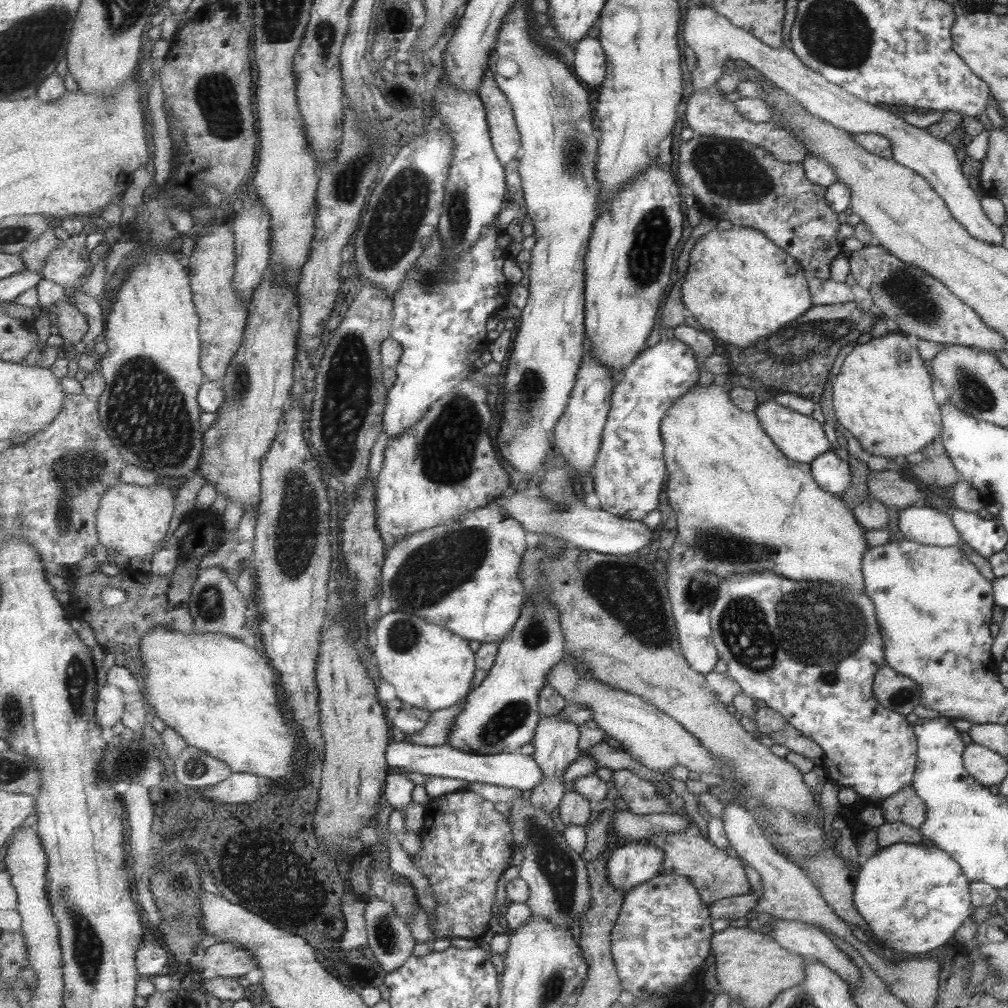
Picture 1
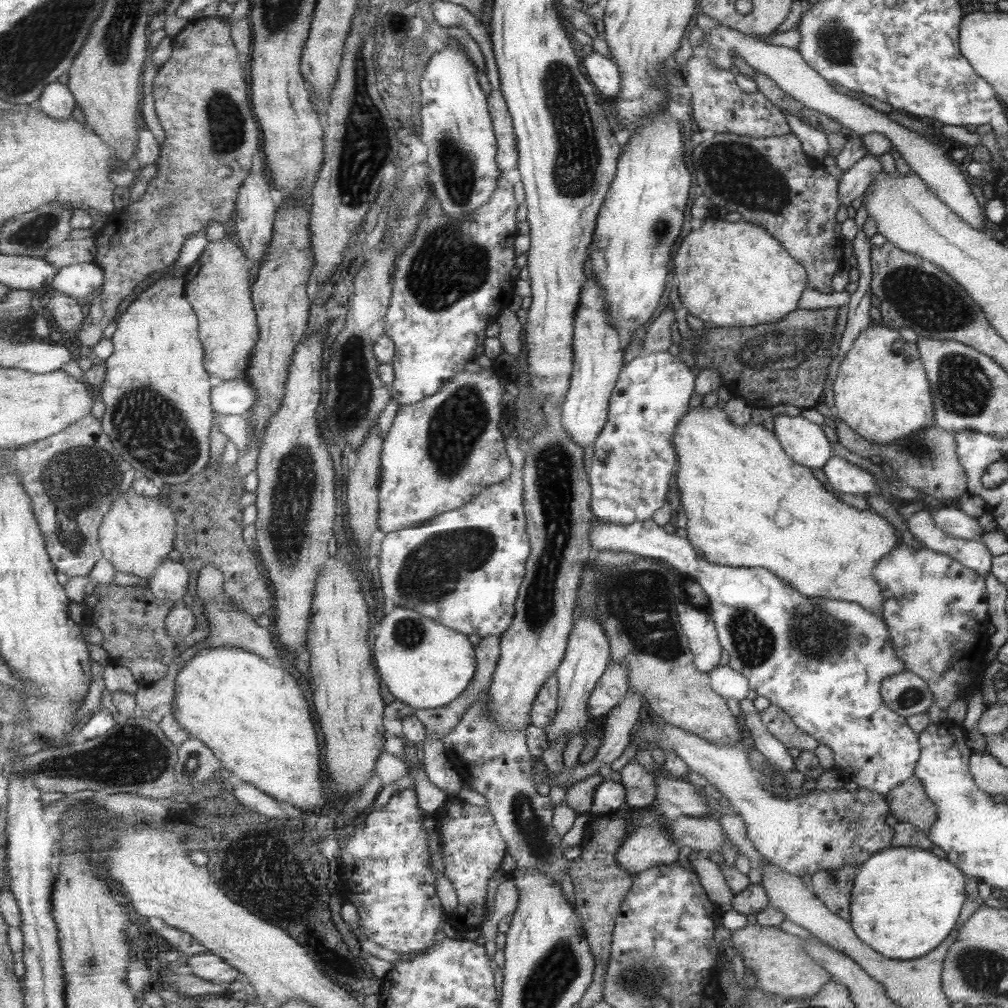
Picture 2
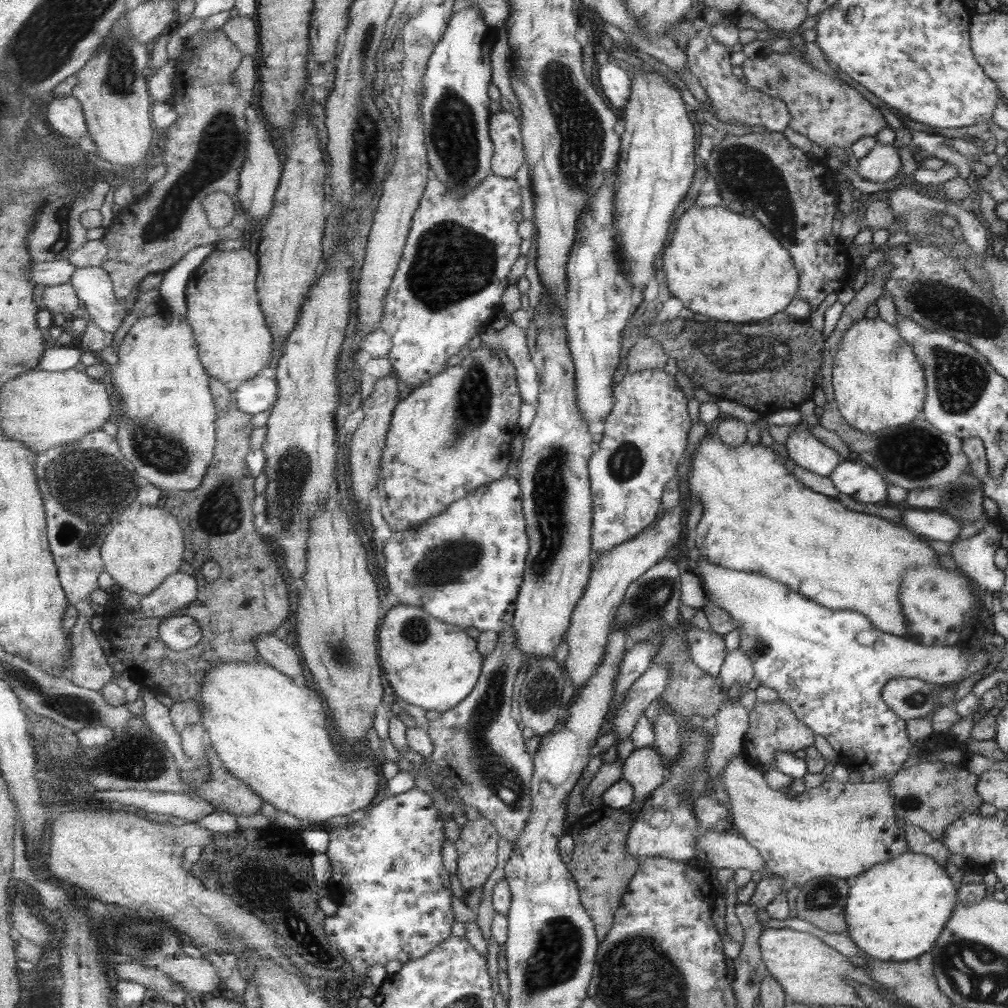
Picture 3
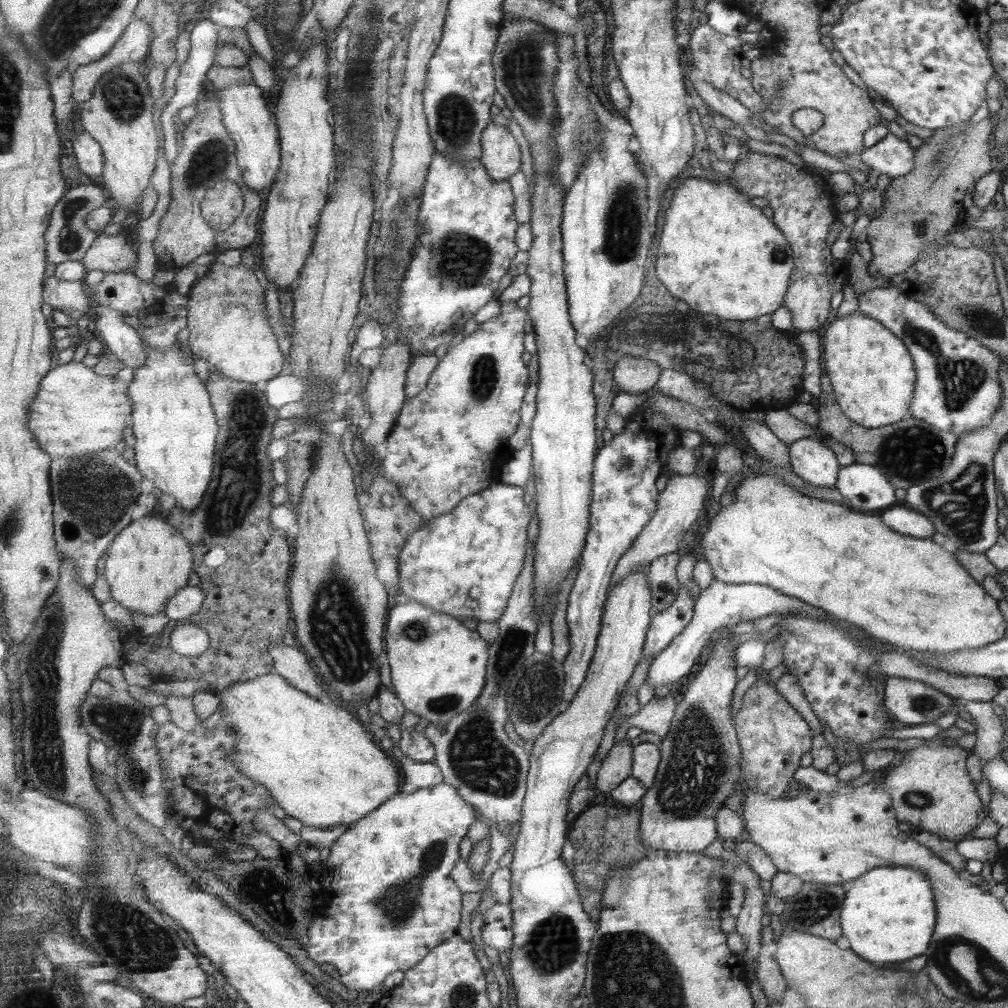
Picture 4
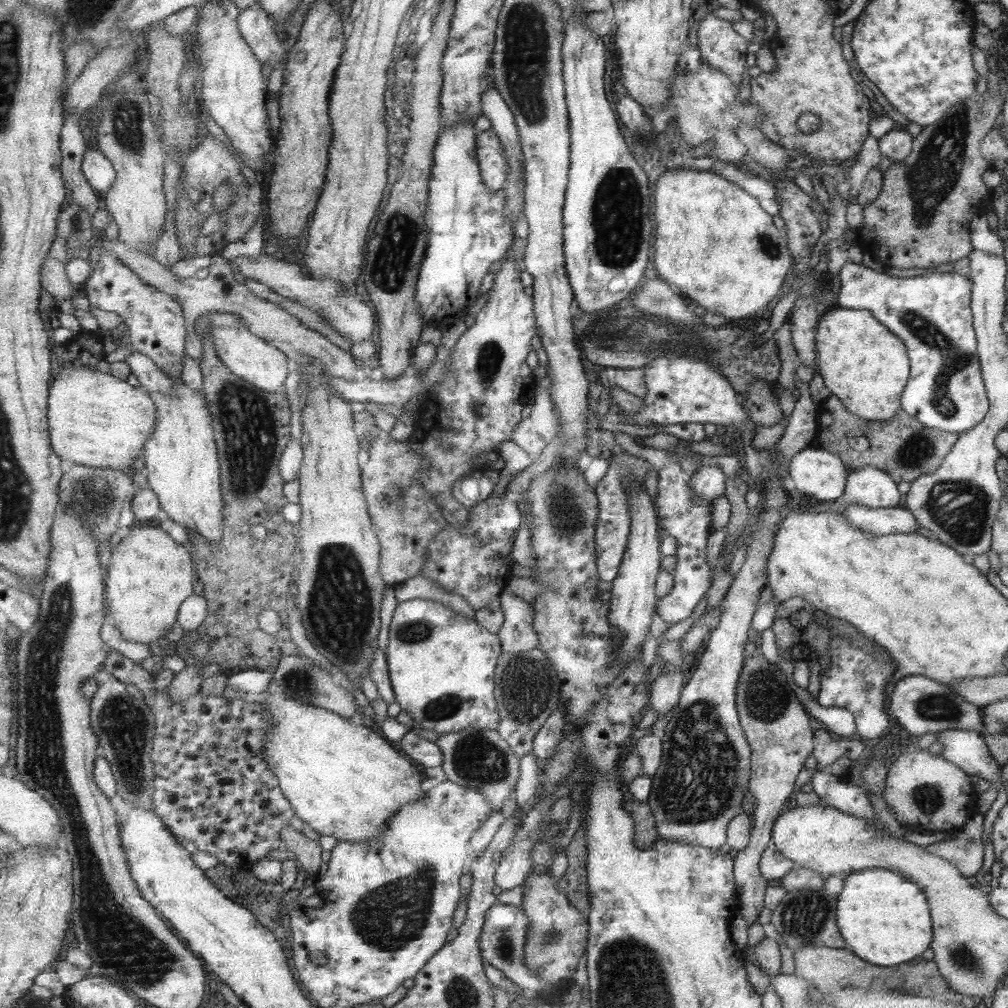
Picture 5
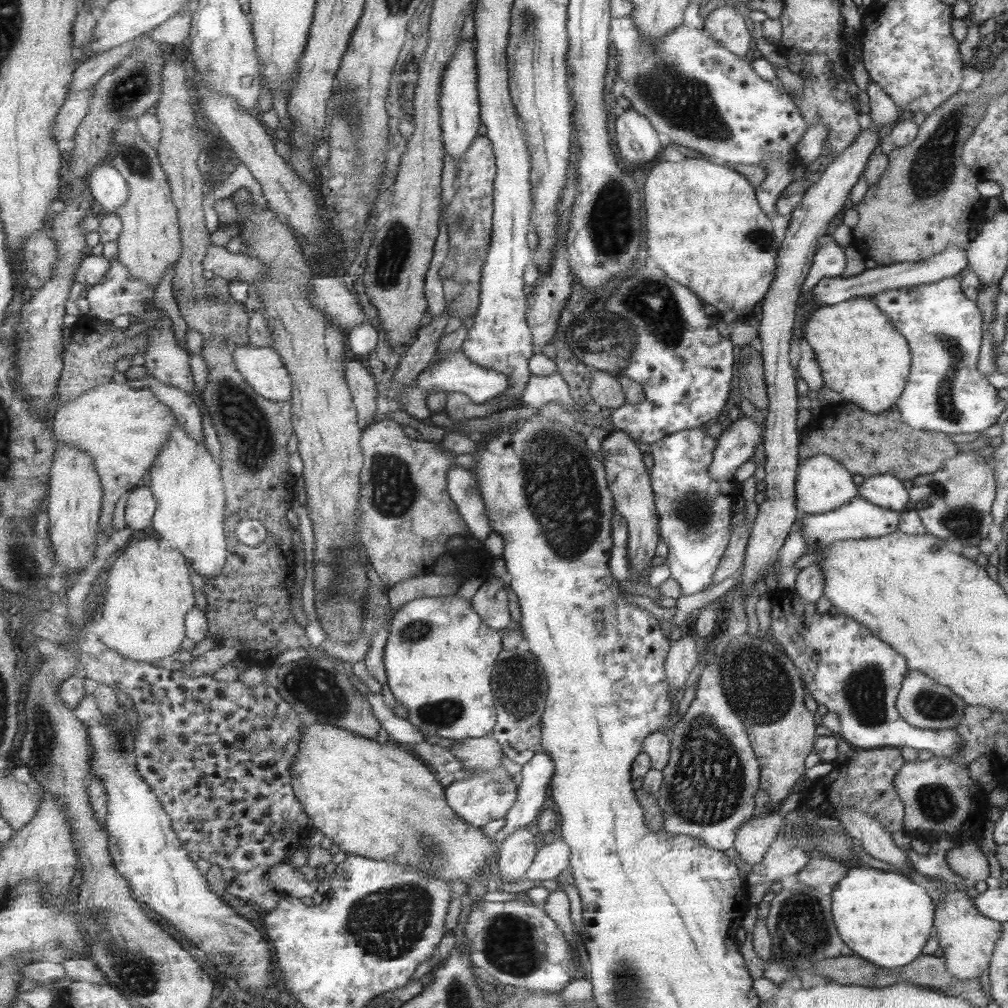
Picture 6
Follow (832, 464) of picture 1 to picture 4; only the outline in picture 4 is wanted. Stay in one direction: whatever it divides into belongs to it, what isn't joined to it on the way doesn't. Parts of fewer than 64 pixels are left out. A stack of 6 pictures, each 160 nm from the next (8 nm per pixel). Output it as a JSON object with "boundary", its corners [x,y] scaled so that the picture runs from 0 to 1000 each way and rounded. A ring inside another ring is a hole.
{"boundary":[[[844,459],[833,463],[827,482],[848,507],[881,504],[888,498],[881,473],[860,460]]]}

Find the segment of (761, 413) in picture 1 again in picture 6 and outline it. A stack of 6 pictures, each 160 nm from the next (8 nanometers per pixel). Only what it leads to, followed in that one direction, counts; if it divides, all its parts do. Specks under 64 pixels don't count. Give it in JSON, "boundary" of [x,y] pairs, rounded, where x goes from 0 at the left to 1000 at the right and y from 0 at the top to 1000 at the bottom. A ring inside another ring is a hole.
{"boundary":[[[819,450],[803,453],[791,465],[790,493],[791,504],[802,510],[817,509],[840,501],[851,490],[849,479],[845,477],[846,470],[829,455]]]}

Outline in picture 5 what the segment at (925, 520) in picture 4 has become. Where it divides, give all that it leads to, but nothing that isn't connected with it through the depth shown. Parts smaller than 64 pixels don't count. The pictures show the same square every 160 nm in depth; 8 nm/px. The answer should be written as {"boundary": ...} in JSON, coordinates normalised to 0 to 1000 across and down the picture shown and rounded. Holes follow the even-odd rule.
{"boundary":[[[842,500],[834,509],[844,522],[866,530],[902,530],[911,528],[910,515],[905,507],[893,503],[864,505]]]}

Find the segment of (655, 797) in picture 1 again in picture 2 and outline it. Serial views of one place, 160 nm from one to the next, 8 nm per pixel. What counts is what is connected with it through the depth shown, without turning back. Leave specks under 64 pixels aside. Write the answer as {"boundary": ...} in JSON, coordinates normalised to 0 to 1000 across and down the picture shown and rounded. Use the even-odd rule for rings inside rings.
{"boundary":[[[628,753],[621,758],[612,772],[620,779],[624,800],[637,802],[650,797],[647,766],[638,762],[633,754]]]}

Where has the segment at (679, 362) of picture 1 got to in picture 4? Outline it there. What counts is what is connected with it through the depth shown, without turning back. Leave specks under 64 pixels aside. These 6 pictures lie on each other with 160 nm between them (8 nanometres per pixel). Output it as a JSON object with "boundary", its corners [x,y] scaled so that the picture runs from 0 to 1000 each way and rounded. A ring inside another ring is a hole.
{"boundary":[[[634,403],[632,408],[621,416],[619,428],[611,431],[607,438],[594,445],[588,467],[589,495],[587,498],[587,521],[574,558],[574,569],[570,574],[570,581],[565,591],[563,618],[565,623],[565,639],[567,640],[564,652],[560,657],[562,680],[559,682],[559,694],[566,698],[572,686],[584,671],[585,661],[588,659],[593,641],[593,634],[597,624],[597,614],[600,608],[603,590],[606,586],[606,574],[614,555],[628,542],[640,521],[647,516],[654,500],[654,489],[650,484],[650,476],[659,470],[659,462],[663,450],[674,443],[675,430],[656,411],[644,404]]]}

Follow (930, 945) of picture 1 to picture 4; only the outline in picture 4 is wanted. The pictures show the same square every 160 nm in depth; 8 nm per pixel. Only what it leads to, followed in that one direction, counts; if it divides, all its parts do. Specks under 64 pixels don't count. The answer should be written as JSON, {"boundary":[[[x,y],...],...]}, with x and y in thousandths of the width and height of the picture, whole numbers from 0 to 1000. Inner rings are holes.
{"boundary":[[[870,860],[846,873],[833,907],[842,942],[863,955],[894,954],[918,944],[929,919],[929,894],[921,871],[904,860]]]}

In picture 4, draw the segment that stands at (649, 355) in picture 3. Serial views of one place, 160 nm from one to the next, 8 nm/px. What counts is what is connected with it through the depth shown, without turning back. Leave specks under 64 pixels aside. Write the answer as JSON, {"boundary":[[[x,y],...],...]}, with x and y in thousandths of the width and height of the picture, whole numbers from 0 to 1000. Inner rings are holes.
{"boundary":[[[620,352],[611,363],[609,372],[618,389],[636,391],[652,380],[656,365],[647,357]]]}

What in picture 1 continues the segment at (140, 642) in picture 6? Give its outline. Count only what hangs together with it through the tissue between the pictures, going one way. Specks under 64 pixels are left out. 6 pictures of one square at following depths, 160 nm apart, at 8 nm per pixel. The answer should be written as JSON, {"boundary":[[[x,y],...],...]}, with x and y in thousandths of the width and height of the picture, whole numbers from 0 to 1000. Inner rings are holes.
{"boundary":[[[118,479],[111,482],[98,496],[96,504],[96,531],[98,540],[107,545],[106,552],[114,548],[132,554],[153,550],[154,543],[162,538],[171,527],[171,516],[175,505],[174,488],[168,482],[154,479],[148,482]]]}

